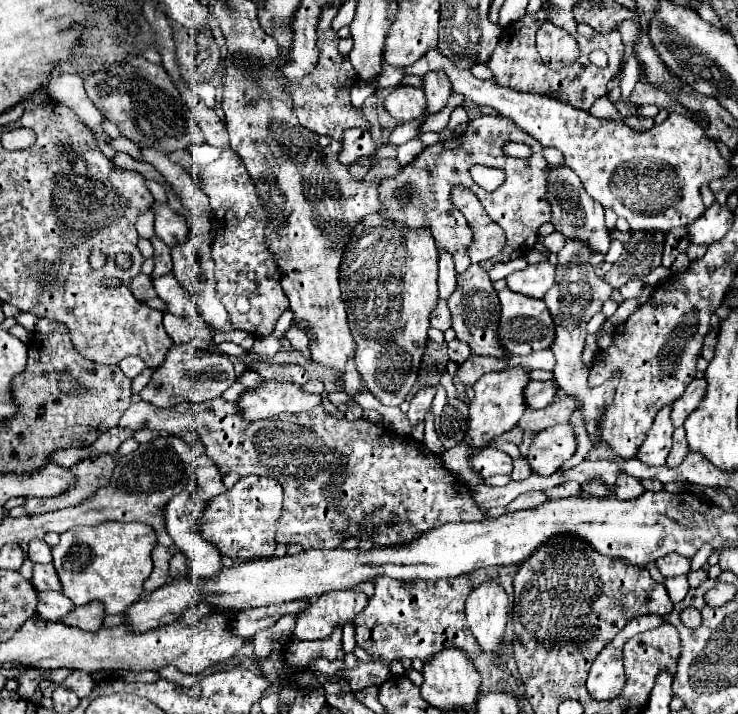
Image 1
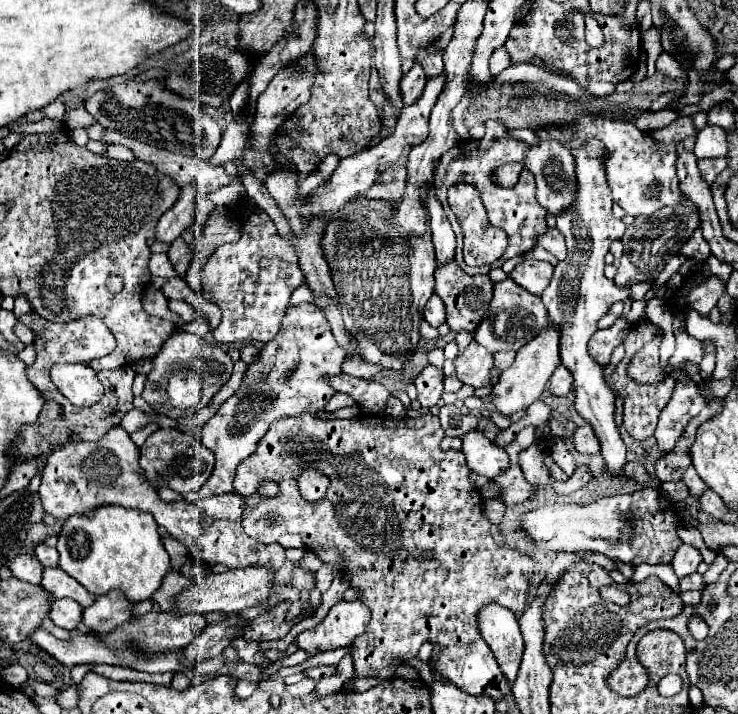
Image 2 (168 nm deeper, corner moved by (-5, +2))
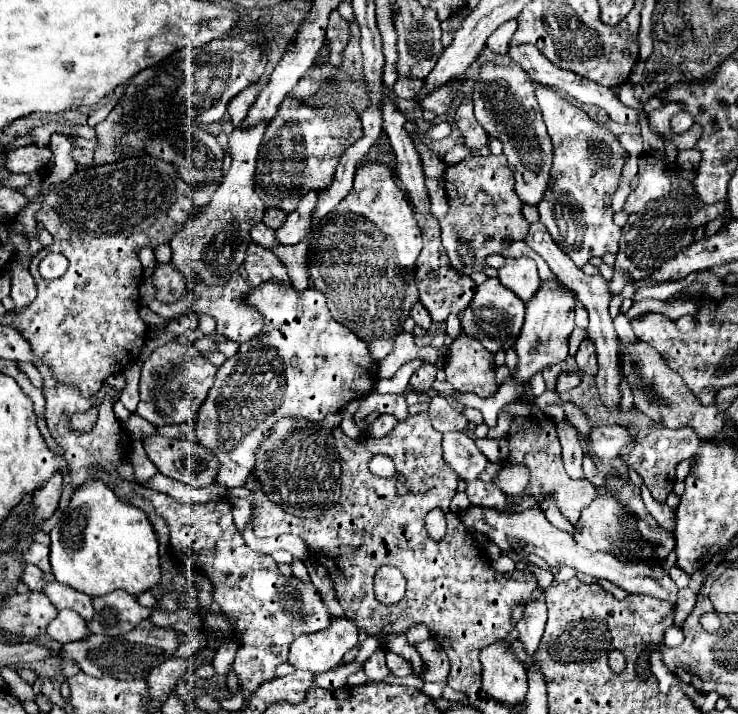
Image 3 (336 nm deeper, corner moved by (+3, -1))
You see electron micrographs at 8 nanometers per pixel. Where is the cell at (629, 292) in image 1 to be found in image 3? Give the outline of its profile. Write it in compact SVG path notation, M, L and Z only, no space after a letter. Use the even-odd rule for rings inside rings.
M535 84L535 96L539 100L543 120L547 124L547 132L553 142L553 166L551 166L549 190L547 190L547 196L543 196L543 200L537 204L537 208L541 214L541 222L547 226L557 246L579 268L583 268L589 256L593 256L593 250L597 250L595 246L599 246L599 250L609 250L609 246L619 246L619 226L613 222L611 198L615 190L619 188L619 178L621 178L621 168L623 168L621 156L625 154L625 148L619 144L617 136L611 130L601 128L581 108L569 104L555 90Z

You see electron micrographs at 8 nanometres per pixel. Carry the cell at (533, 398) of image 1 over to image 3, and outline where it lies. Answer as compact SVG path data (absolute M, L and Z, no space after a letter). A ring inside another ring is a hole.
M561 372L557 376L557 382L555 382L555 390L557 392L567 392L571 388L575 388L579 384L579 374L577 372Z

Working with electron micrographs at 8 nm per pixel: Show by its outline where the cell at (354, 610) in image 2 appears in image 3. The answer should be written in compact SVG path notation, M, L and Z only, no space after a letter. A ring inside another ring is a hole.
M333 616L329 628L295 638L287 662L297 670L309 670L313 674L327 672L357 644L357 632L357 626L349 618Z

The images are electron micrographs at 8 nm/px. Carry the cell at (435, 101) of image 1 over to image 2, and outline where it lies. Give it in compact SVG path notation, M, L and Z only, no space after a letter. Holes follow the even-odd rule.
M435 43L425 45L423 49L419 49L417 53L417 61L423 65L427 77L435 77L443 71L443 59L441 59L441 51L435 47Z

